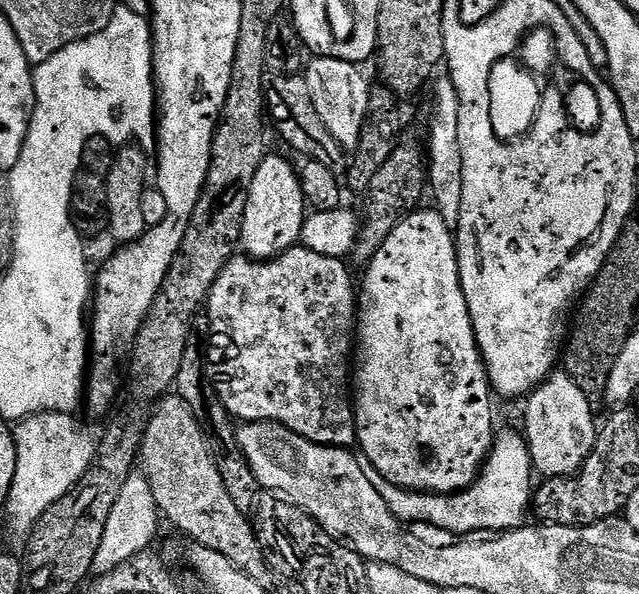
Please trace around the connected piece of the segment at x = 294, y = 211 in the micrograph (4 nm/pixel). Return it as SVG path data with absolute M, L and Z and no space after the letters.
M265 155L263 162L259 162L259 170L255 170L247 210L243 214L240 247L244 255L252 256L255 260L274 260L282 256L300 241L306 215L307 205L297 168L289 165L281 156Z

